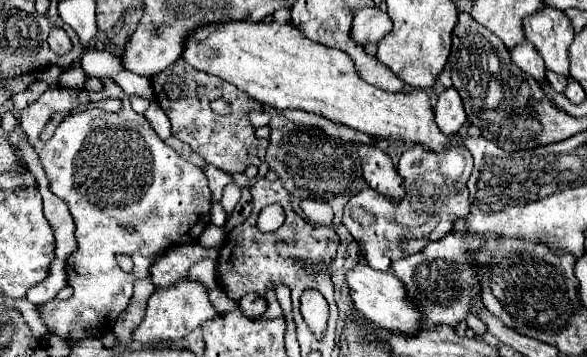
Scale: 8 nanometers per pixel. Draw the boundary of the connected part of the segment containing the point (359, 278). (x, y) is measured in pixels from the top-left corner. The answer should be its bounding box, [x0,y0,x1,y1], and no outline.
[345,262,421,332]

